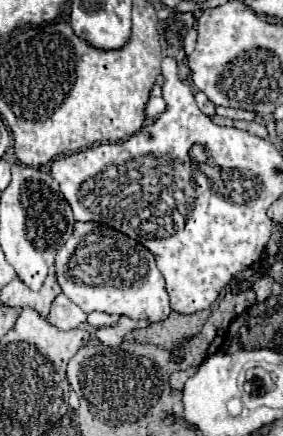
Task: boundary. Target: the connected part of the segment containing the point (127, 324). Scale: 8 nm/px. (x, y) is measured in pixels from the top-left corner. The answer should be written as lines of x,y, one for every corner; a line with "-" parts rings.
122,316
114,326
110,326
110,328
100,328
100,330
96,332
96,338
98,338
102,344
106,344
106,346
116,346
116,344
120,344
132,330
136,330
136,328
146,328
146,326
150,326
150,322
146,322
146,320
134,322
134,320
126,318
126,316

